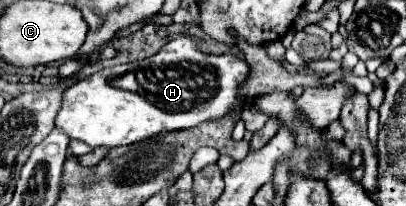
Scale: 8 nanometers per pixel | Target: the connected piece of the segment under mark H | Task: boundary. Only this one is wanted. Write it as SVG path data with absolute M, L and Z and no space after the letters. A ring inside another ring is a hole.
M180 35L180 37L168 41L152 57L146 57L140 61L128 61L128 63L110 67L110 69L102 69L98 73L92 73L80 81L76 81L74 85L66 87L66 91L62 91L62 107L56 115L54 127L58 131L64 131L70 139L84 141L92 147L104 145L108 149L138 143L142 139L148 139L148 137L154 137L154 135L166 133L166 131L192 129L192 127L200 125L202 121L220 119L234 107L236 95L238 95L236 87L242 83L242 79L246 79L246 73L248 73L248 65L244 59L238 59L234 55L218 55L218 57L204 55L196 49L194 39L190 39L188 35ZM128 71L136 73L138 83L140 83L138 91L124 91L124 89L114 87L114 79L122 77Z

